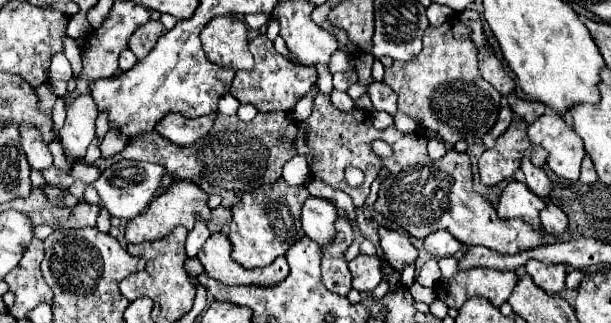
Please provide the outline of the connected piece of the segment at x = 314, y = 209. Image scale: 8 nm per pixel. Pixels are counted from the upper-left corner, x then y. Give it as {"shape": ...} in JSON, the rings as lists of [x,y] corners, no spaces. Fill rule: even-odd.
{"shape":[[[308,196],[306,204],[302,206],[302,230],[308,238],[318,242],[320,246],[328,246],[334,240],[336,218],[338,210],[326,198]]]}

